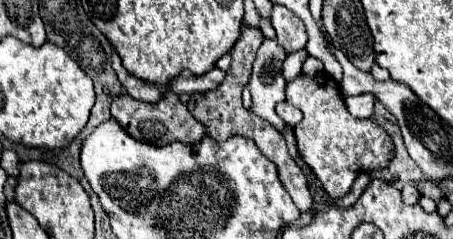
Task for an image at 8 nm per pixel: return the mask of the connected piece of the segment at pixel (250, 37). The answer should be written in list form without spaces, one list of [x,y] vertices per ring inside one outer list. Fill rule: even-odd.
[[[242,26],[242,36],[240,40],[236,42],[236,46],[232,48],[230,56],[232,56],[232,68],[226,72],[226,80],[214,88],[214,90],[208,90],[208,92],[194,92],[190,94],[190,102],[188,102],[188,110],[190,114],[202,122],[206,126],[206,132],[210,134],[210,138],[214,140],[228,140],[232,134],[242,134],[242,136],[248,136],[252,138],[258,148],[278,166],[278,172],[280,172],[280,180],[284,184],[284,188],[288,190],[288,194],[292,196],[294,204],[302,210],[302,212],[308,212],[312,208],[312,194],[308,190],[308,182],[306,182],[306,176],[302,174],[300,166],[290,158],[288,154],[288,148],[286,148],[286,142],[284,142],[284,136],[278,134],[278,130],[274,130],[274,126],[270,126],[270,122],[258,118],[254,112],[248,112],[244,106],[242,106],[242,90],[244,86],[248,84],[250,80],[250,72],[252,72],[252,62],[256,58],[256,50],[260,48],[264,36],[260,32],[260,28],[252,28],[252,26]]]

